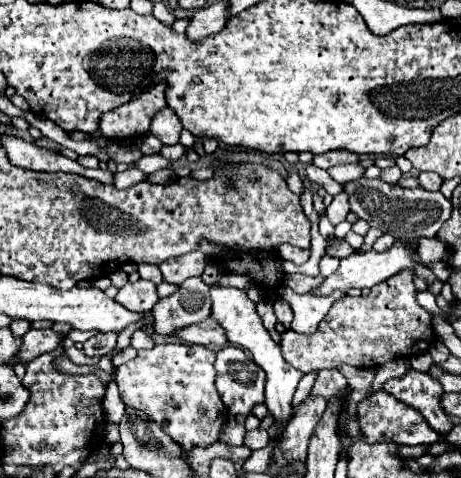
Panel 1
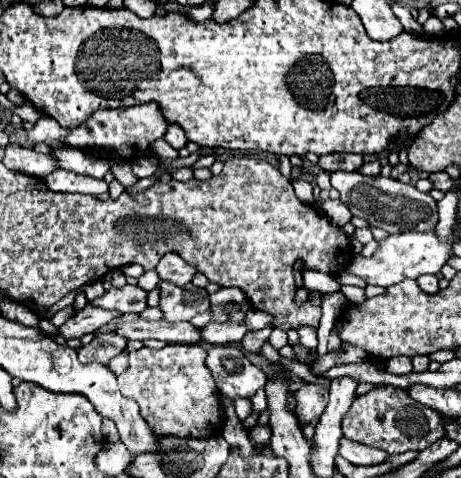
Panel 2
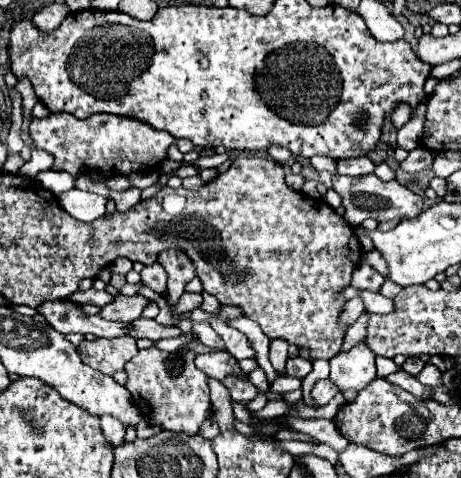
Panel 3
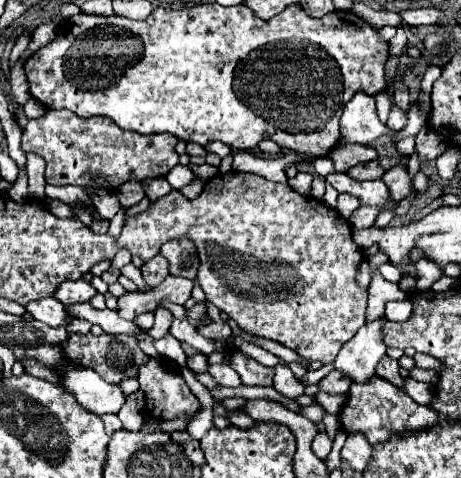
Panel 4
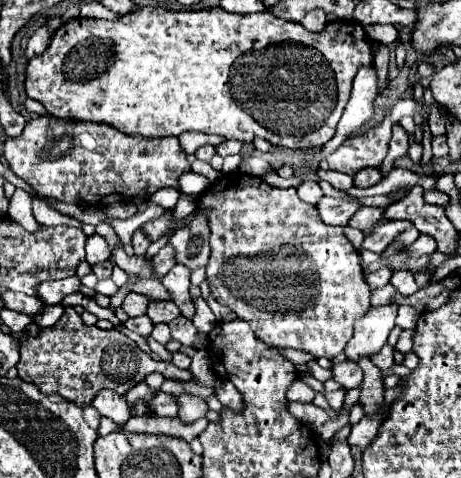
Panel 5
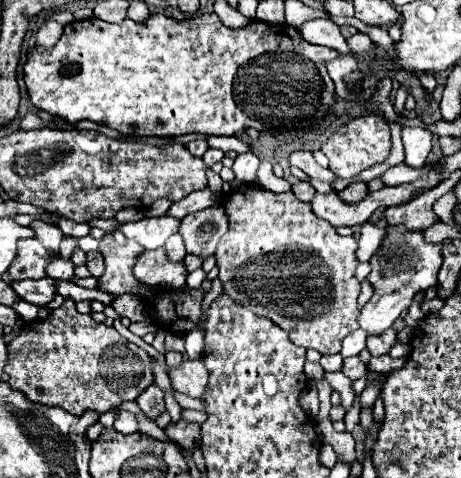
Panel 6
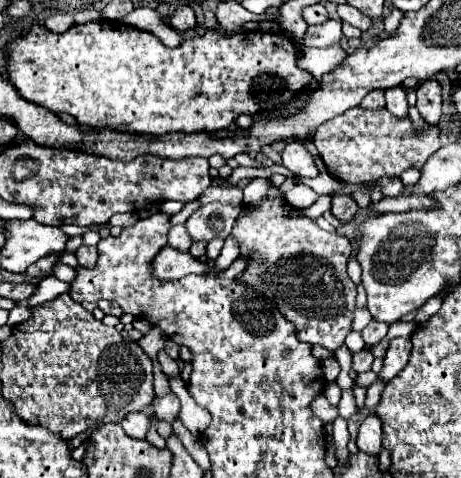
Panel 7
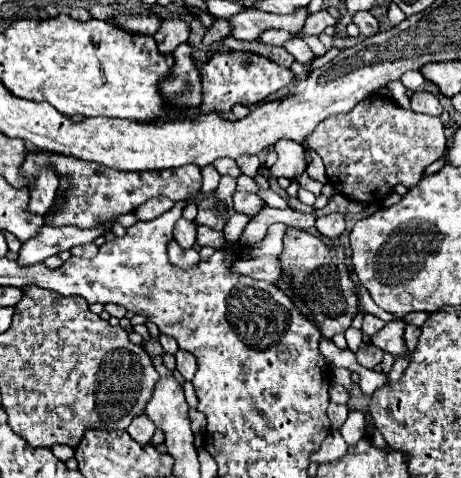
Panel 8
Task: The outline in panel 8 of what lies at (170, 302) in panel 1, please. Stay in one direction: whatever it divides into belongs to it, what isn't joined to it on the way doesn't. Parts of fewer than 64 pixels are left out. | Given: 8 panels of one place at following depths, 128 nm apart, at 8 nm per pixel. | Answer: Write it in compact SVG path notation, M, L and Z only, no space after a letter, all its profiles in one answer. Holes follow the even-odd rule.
M180 218L174 224L174 240L182 248L192 248L194 242L196 242L196 224L190 222L190 220L186 220L186 218Z

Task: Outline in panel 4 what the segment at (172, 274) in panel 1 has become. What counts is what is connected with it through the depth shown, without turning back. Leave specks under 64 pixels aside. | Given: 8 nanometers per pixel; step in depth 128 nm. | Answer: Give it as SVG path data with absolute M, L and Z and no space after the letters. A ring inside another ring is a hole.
M188 236L168 240L160 252L170 262L170 274L182 276L182 278L196 278L200 260L198 260L196 246L192 244L192 240ZM158 308L158 310L154 312L154 316L156 316L156 320L154 320L154 326L148 330L148 334L150 334L152 338L162 338L162 336L166 336L166 332L168 332L174 316L172 316L166 308Z

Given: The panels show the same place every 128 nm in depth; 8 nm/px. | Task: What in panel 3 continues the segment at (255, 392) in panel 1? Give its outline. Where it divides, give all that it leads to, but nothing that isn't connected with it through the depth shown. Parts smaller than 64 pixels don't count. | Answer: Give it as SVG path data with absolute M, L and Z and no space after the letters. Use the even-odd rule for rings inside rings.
M214 350L214 352L206 352L206 354L198 354L196 356L196 368L202 370L206 376L216 378L216 380L224 380L228 374L238 374L244 376L238 362L222 350ZM300 356L288 358L286 363L286 375L299 379L305 378L312 371L312 362Z

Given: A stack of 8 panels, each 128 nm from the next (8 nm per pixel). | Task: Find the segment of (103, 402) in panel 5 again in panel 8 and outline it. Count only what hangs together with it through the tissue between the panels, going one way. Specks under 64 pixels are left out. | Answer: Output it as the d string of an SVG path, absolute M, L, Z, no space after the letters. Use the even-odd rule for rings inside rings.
M136 416L132 420L132 424L126 428L126 432L136 440L136 442L150 442L154 436L156 426L152 424L152 420L148 420L148 416Z

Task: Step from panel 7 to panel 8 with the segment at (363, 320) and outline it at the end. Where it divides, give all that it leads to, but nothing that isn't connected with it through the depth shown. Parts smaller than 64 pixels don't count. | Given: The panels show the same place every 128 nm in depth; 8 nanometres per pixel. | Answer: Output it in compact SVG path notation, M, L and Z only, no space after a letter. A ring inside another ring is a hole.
M348 328L344 336L346 336L346 340L348 340L348 348L356 354L358 348L360 348L360 344L362 344L362 332L356 330L356 328Z

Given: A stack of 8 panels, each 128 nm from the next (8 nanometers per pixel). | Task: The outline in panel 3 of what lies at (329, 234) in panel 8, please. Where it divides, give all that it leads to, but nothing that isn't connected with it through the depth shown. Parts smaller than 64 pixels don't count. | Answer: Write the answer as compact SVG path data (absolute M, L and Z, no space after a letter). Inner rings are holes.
M352 158L352 160L338 160L338 174L346 176L366 176L374 172L374 162L370 158Z

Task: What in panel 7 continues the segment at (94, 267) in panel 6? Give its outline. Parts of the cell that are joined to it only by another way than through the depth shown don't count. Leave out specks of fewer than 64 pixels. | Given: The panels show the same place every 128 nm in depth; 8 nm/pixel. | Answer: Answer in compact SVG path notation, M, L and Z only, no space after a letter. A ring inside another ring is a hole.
M82 244L74 254L76 254L80 266L84 266L84 268L94 268L94 266L96 266L98 252L96 252L94 246L84 246L84 244Z

